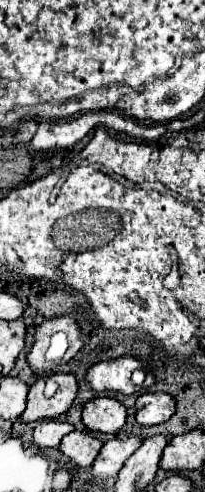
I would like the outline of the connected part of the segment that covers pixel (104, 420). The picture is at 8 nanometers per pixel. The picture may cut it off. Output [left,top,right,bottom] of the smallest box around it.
[83,397,127,433]

